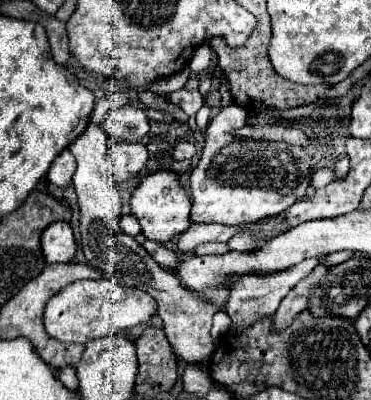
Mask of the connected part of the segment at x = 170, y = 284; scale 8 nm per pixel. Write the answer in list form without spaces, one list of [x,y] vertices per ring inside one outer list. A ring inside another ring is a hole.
[[[88,124],[88,128],[68,146],[68,150],[76,158],[76,174],[74,188],[78,194],[80,206],[80,234],[82,234],[82,250],[90,266],[98,268],[106,278],[116,278],[124,286],[134,286],[146,292],[156,300],[158,316],[162,318],[164,332],[170,344],[176,348],[176,356],[184,362],[202,362],[212,356],[212,316],[216,308],[208,304],[208,300],[200,300],[194,292],[188,292],[172,272],[164,270],[132,236],[118,230],[120,222],[120,196],[118,188],[112,186],[102,174],[98,174],[98,166],[106,156],[108,136],[104,128],[96,124]]]

